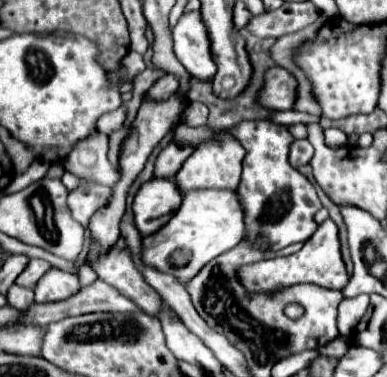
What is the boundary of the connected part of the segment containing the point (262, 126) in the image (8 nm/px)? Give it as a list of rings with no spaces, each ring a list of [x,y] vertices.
[[[268,119],[240,121],[232,129],[226,129],[244,149],[242,181],[238,191],[244,209],[244,237],[242,241],[262,249],[262,245],[278,251],[292,243],[304,243],[318,229],[314,221],[316,211],[322,207],[314,185],[290,165],[288,147],[294,137],[284,125],[276,125]]]

